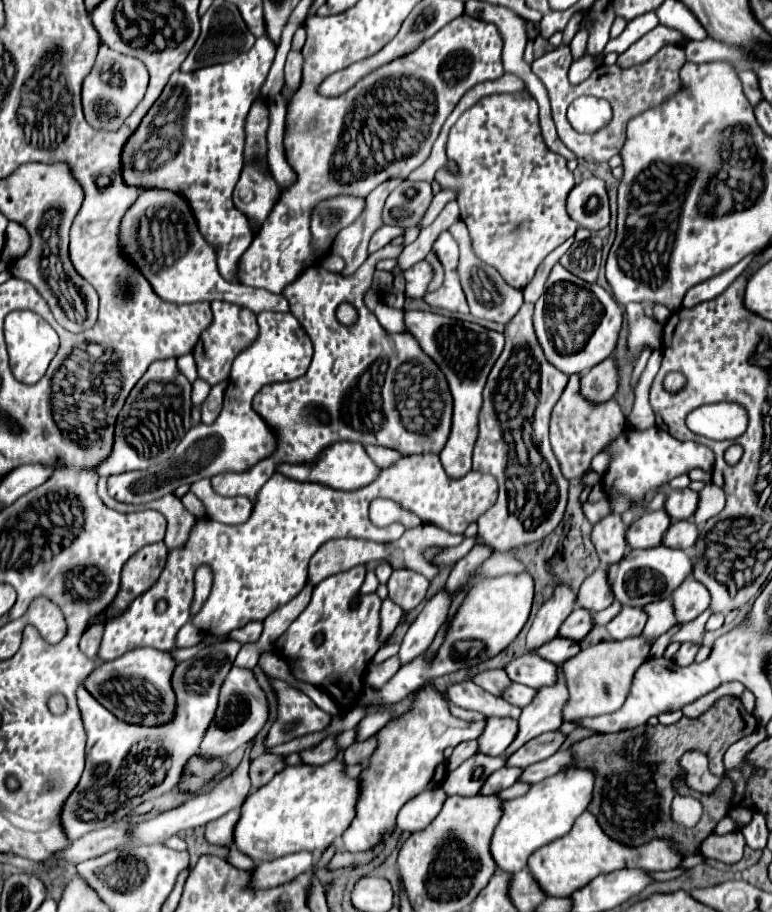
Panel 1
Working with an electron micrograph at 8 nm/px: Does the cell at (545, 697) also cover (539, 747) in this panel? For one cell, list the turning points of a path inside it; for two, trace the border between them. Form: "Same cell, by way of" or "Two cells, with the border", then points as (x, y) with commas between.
Two cells, with the border (505, 757), (513, 754), (526, 742), (532, 741), (532, 738), (537, 738), (540, 734), (545, 734), (546, 732), (559, 730)

